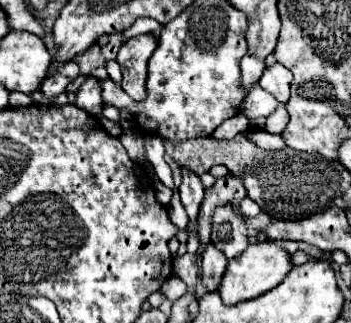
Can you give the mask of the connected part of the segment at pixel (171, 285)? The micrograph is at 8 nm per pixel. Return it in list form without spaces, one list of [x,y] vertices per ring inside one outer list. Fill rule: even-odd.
[[[171,276],[163,286],[161,286],[161,292],[167,296],[167,300],[171,300],[171,302],[175,302],[177,298],[181,298],[187,290],[183,290],[183,286],[181,286],[181,282],[179,282],[179,276]]]

